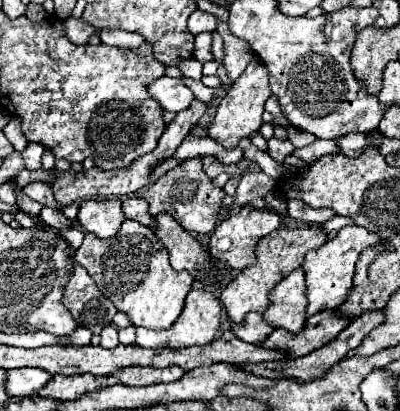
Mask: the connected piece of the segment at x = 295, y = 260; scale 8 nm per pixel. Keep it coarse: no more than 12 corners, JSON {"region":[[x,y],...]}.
{"region":[[323,226],[275,230],[221,294],[231,322],[265,312],[269,290],[327,240]]}

